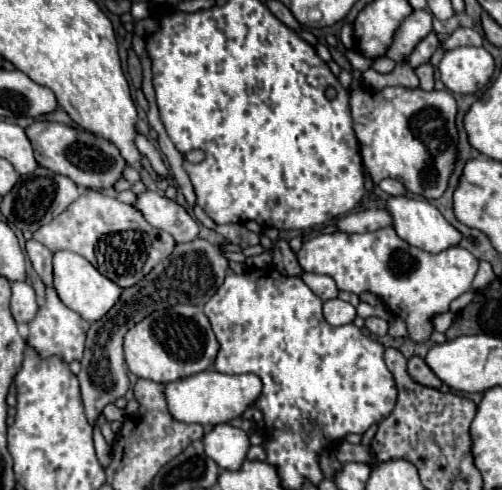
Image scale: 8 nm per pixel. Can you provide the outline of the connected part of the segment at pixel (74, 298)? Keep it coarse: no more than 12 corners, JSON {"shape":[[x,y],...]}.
{"shape":[[54,253],[62,303],[90,323],[118,303],[122,287],[82,255]]}

